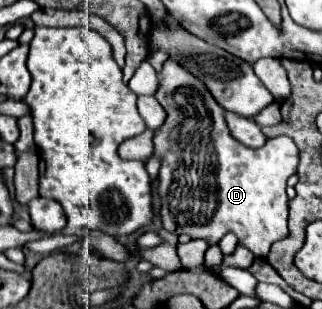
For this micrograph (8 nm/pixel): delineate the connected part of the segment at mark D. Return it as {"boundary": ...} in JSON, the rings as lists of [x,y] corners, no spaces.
{"boundary":[[[166,60],[162,70],[160,70],[160,86],[154,94],[154,98],[162,104],[162,108],[166,110],[166,120],[164,124],[154,132],[154,156],[160,158],[160,176],[158,176],[158,196],[160,196],[160,220],[162,220],[162,226],[164,230],[180,236],[180,234],[188,234],[190,238],[200,238],[200,240],[206,240],[210,246],[218,244],[222,236],[226,236],[228,232],[236,234],[238,238],[238,244],[248,248],[254,256],[258,258],[264,258],[268,256],[270,252],[270,246],[282,238],[288,236],[288,196],[286,196],[286,180],[296,172],[296,164],[298,164],[298,150],[296,150],[296,144],[288,138],[288,136],[276,136],[276,138],[270,138],[262,148],[246,148],[242,146],[240,142],[236,142],[230,132],[228,132],[228,126],[224,122],[224,110],[216,104],[216,100],[212,98],[212,94],[204,88],[204,84],[194,78],[190,72],[186,72],[180,64],[176,64],[174,60]]]}

